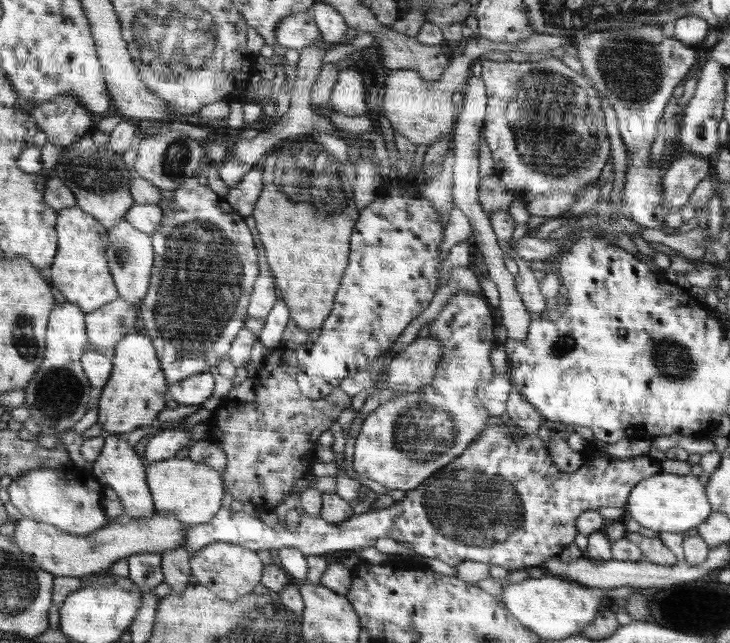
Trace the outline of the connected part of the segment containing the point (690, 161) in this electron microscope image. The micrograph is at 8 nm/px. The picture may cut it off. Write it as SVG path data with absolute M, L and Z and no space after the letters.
M687 154L669 162L662 174L662 208L678 211L689 202L690 195L701 180L713 174L712 162L702 157Z

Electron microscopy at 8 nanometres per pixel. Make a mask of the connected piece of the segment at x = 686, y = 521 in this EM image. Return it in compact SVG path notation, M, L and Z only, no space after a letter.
M664 472L651 476L638 483L630 492L628 503L625 505L626 518L634 518L638 524L658 532L684 532L698 527L713 514L709 498L702 482L692 476L678 476Z

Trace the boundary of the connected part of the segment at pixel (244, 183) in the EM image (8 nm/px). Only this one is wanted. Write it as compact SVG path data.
M259 165L246 172L234 187L228 187L228 198L232 210L246 216L253 214L254 207L263 189L263 174Z

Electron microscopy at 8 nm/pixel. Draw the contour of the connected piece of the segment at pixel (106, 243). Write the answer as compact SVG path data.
M78 205L60 211L58 234L61 246L57 259L47 274L52 284L68 301L79 304L87 313L96 312L121 298L108 256L112 246L110 230L111 228L98 220L97 216L86 212Z

